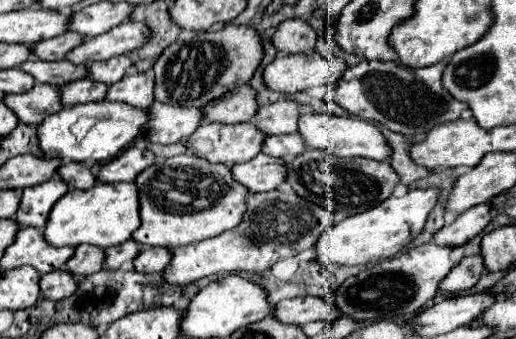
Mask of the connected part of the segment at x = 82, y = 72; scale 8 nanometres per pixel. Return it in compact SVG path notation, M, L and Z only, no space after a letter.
M31 57L31 61L27 61L27 65L21 65L21 69L31 73L37 83L59 85L59 87L69 81L89 77L87 65L73 65L67 59L65 61L41 61L37 57Z

